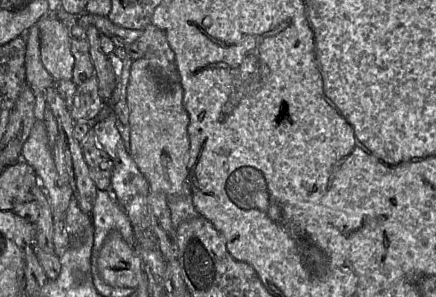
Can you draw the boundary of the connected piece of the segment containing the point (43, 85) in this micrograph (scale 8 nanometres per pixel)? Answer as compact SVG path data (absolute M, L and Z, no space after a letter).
M36 23L27 31L27 51L25 54L26 82L33 93L46 92L55 85L55 80L45 69L41 60L40 31Z

